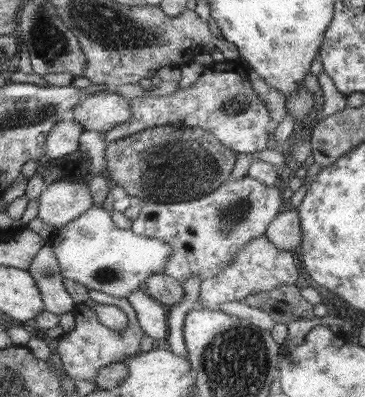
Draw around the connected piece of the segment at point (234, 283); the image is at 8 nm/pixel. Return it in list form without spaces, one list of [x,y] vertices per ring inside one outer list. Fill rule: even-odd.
[[[265,232],[264,235],[246,243],[238,251],[234,261],[226,265],[220,273],[216,273],[210,279],[201,280],[198,309],[218,309],[218,306],[232,301],[244,302],[256,293],[276,289],[282,285],[295,285],[296,281],[298,281],[298,267],[292,252],[278,249]]]

